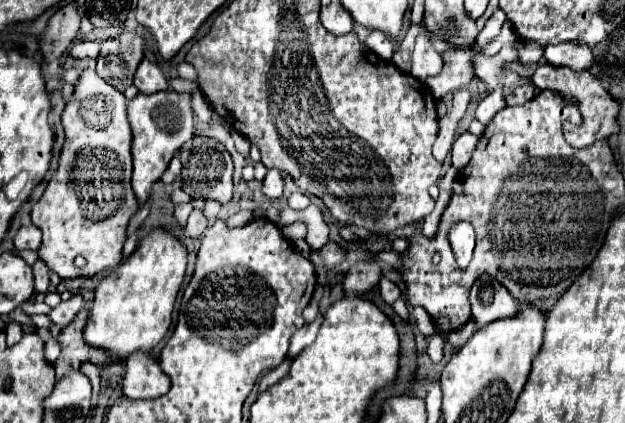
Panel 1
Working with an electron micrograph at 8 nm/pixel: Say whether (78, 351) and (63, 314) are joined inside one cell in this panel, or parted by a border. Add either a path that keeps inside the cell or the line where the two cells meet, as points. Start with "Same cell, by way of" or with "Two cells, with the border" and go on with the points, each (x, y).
Two cells, with the border (60, 328), (64, 328), (66, 327), (66, 325), (69, 325), (74, 320), (74, 317), (76, 317), (76, 315), (83, 308), (88, 308)

